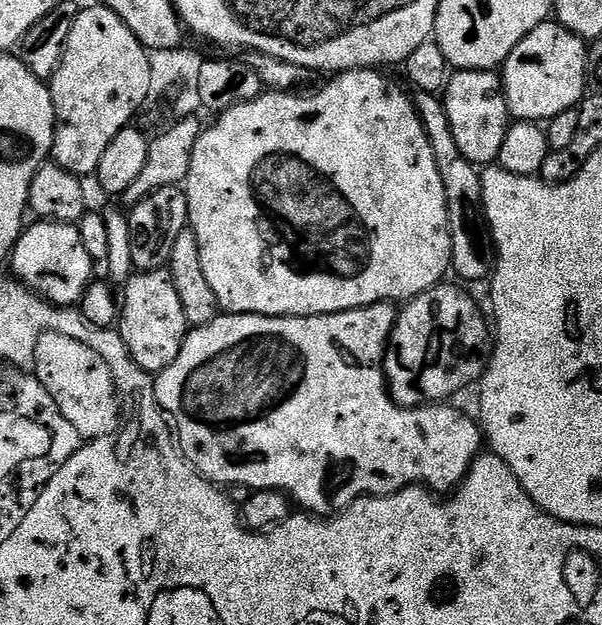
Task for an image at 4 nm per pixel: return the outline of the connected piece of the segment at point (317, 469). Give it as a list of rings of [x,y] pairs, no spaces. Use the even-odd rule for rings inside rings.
[[[378,301],[375,305],[367,305],[364,309],[347,309],[343,313],[321,313],[318,317],[263,317],[259,313],[223,313],[218,317],[214,317],[209,323],[194,326],[183,341],[181,351],[177,351],[177,359],[173,359],[173,363],[169,363],[169,367],[165,367],[165,371],[161,371],[154,378],[155,397],[159,400],[159,408],[162,409],[164,414],[173,422],[173,429],[177,434],[177,444],[183,456],[187,458],[189,464],[191,464],[200,475],[220,487],[244,485],[252,489],[252,491],[256,489],[275,489],[278,493],[287,494],[300,510],[317,517],[329,517],[332,516],[332,514],[341,513],[361,497],[383,497],[386,493],[396,493],[416,483],[422,483],[436,495],[447,495],[458,489],[462,481],[467,478],[467,472],[471,470],[471,465],[475,462],[475,458],[479,456],[481,450],[484,448],[485,434],[480,422],[476,420],[472,414],[471,418],[469,414],[462,413],[459,409],[454,409],[451,403],[432,403],[430,405],[421,405],[418,409],[406,409],[406,407],[397,404],[395,400],[392,399],[383,372],[383,356],[387,353],[387,340],[391,338],[396,316],[397,309],[394,304],[386,301]]]

